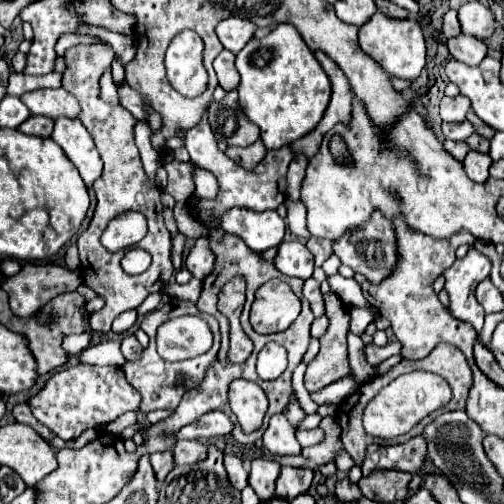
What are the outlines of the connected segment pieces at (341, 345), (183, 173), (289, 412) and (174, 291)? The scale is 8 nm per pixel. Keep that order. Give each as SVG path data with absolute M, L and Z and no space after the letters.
M332 292L326 294L324 300L330 326L326 334L320 338L322 348L318 356L308 364L308 370L304 374L304 386L310 394L350 374L348 350L346 350L346 332L350 326L348 310L340 302L340 298Z
M176 159L163 164L168 174L168 184L164 191L170 194L176 202L188 202L194 196L194 166L192 162L180 162Z
M292 392L292 396L290 396L288 408L286 408L282 414L288 418L288 422L290 422L294 428L298 428L298 424L300 424L300 422L306 418L306 412L300 408L300 404L298 404L298 400L296 400L294 392Z
M194 278L190 282L186 282L186 284L176 284L174 282L174 284L166 284L162 292L168 294L168 296L176 296L180 300L196 302L198 296L200 296L200 292L202 292L202 282L200 280L194 280Z

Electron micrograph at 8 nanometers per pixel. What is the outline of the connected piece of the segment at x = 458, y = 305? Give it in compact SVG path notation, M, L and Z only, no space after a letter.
M470 248L464 258L458 258L446 272L446 290L450 294L450 312L462 320L470 322L476 332L482 330L484 324L484 308L474 298L476 286L488 278L490 260L478 250Z

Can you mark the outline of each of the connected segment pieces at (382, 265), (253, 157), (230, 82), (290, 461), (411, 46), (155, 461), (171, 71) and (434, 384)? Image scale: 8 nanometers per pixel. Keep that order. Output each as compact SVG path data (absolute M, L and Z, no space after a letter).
M374 210L370 220L360 224L354 230L348 230L344 236L332 242L334 254L342 260L342 264L350 266L354 272L364 274L370 282L384 280L386 274L392 272L392 266L396 264L396 250L394 250L394 230L390 228L390 222L382 216L380 210Z
M256 140L252 146L228 148L226 152L236 164L242 164L242 168L254 168L254 164L258 164L258 160L262 160L262 156L266 154L266 148L262 140Z
M222 50L218 54L218 58L214 60L214 70L216 70L216 76L218 76L218 84L230 92L230 90L236 90L238 86L238 72L234 68L234 54L228 52L228 50Z
M326 416L320 422L320 428L326 432L324 442L320 442L316 446L302 448L302 452L298 456L274 456L266 448L262 448L262 454L260 456L274 458L274 460L280 462L280 466L298 466L298 468L312 468L312 470L316 470L320 464L332 462L334 460L334 454L342 448L340 428L338 428L338 422L336 422L334 416Z
M376 12L358 32L358 44L360 48L372 56L388 74L404 78L404 80L416 80L426 64L426 46L424 36L420 30L420 24L414 18L396 20L388 18L382 12Z
M172 450L154 452L154 454L150 456L150 462L152 462L152 468L154 468L154 472L156 472L158 482L162 482L162 480L168 476L168 472L174 470L174 454L172 454Z
M184 30L172 38L165 53L164 65L170 84L188 98L194 98L206 90L203 51L204 43L200 36Z
M428 372L402 374L394 382L390 382L386 388L382 388L382 392L366 406L364 428L370 436L378 436L378 438L386 438L386 440L396 438L396 436L408 432L412 426L416 426L418 420L422 420L424 416L442 408L450 399L450 386L440 376L428 374Z

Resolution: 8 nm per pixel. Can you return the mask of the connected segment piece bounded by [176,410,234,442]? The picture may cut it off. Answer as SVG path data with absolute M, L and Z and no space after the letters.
M210 410L204 416L200 416L196 422L180 428L178 434L176 434L176 440L194 438L194 440L206 442L206 440L216 438L216 436L228 436L232 432L232 428L234 428L234 424L224 412Z

